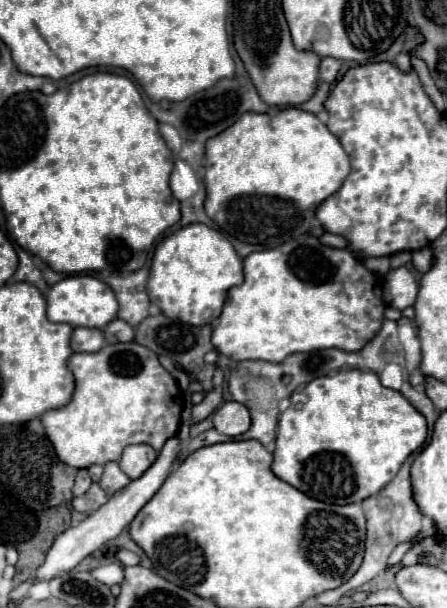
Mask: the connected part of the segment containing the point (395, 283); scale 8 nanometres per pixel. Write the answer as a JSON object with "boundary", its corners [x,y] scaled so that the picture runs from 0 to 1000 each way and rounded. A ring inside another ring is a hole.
{"boundary":[[[911,439],[875,442],[861,452],[857,492],[870,505],[884,505],[893,512],[902,512],[906,505],[919,505],[933,492],[933,479],[937,479],[937,469]]]}

